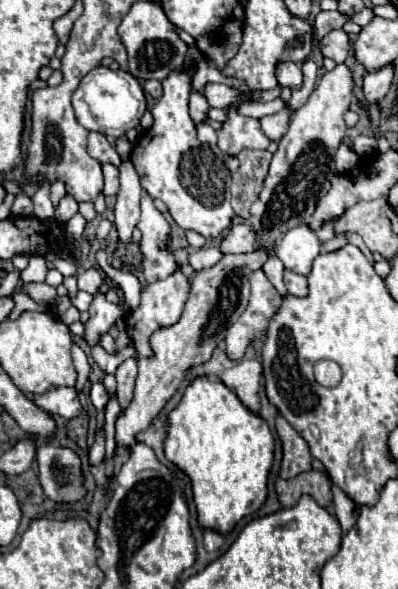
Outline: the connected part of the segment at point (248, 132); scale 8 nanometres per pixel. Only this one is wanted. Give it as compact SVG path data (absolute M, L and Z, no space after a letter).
M240 103L224 107L226 121L222 121L220 129L216 129L220 151L226 155L238 155L242 149L266 149L270 139L264 135L260 119L242 117L238 107Z

